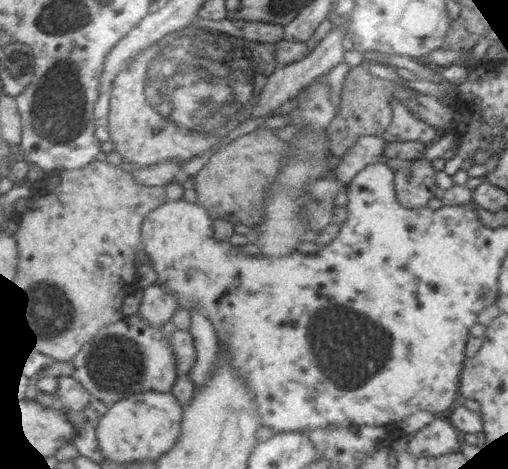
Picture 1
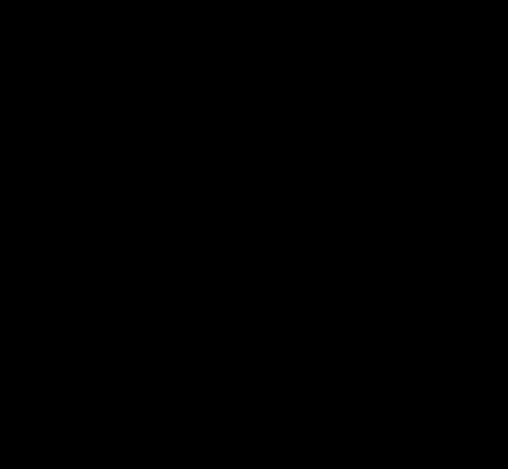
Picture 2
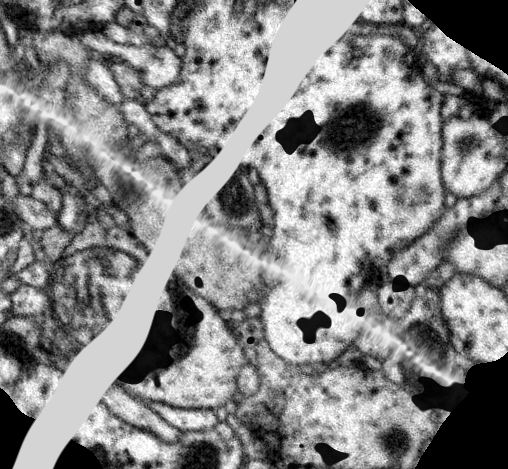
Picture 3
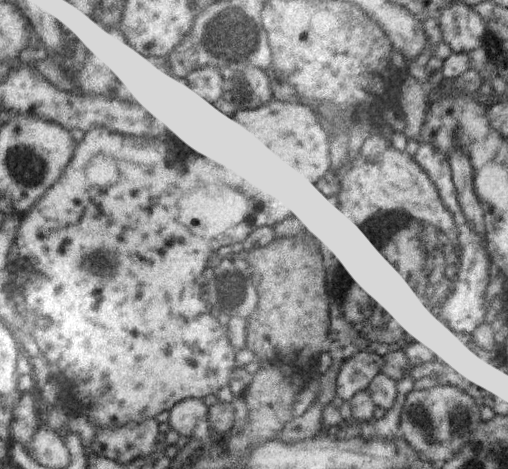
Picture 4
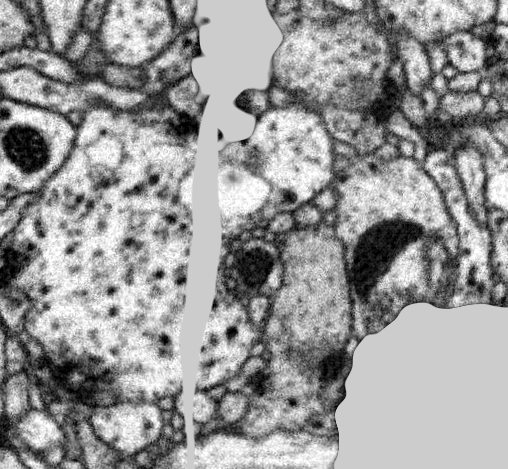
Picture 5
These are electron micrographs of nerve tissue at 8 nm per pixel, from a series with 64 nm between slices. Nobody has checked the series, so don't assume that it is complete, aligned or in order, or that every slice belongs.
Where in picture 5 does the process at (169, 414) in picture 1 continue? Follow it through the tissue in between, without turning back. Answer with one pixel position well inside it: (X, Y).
(139, 25)

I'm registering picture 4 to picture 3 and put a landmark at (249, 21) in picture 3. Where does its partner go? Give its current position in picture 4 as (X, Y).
(93, 382)

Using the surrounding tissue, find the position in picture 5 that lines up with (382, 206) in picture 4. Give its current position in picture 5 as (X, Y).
(389, 216)

